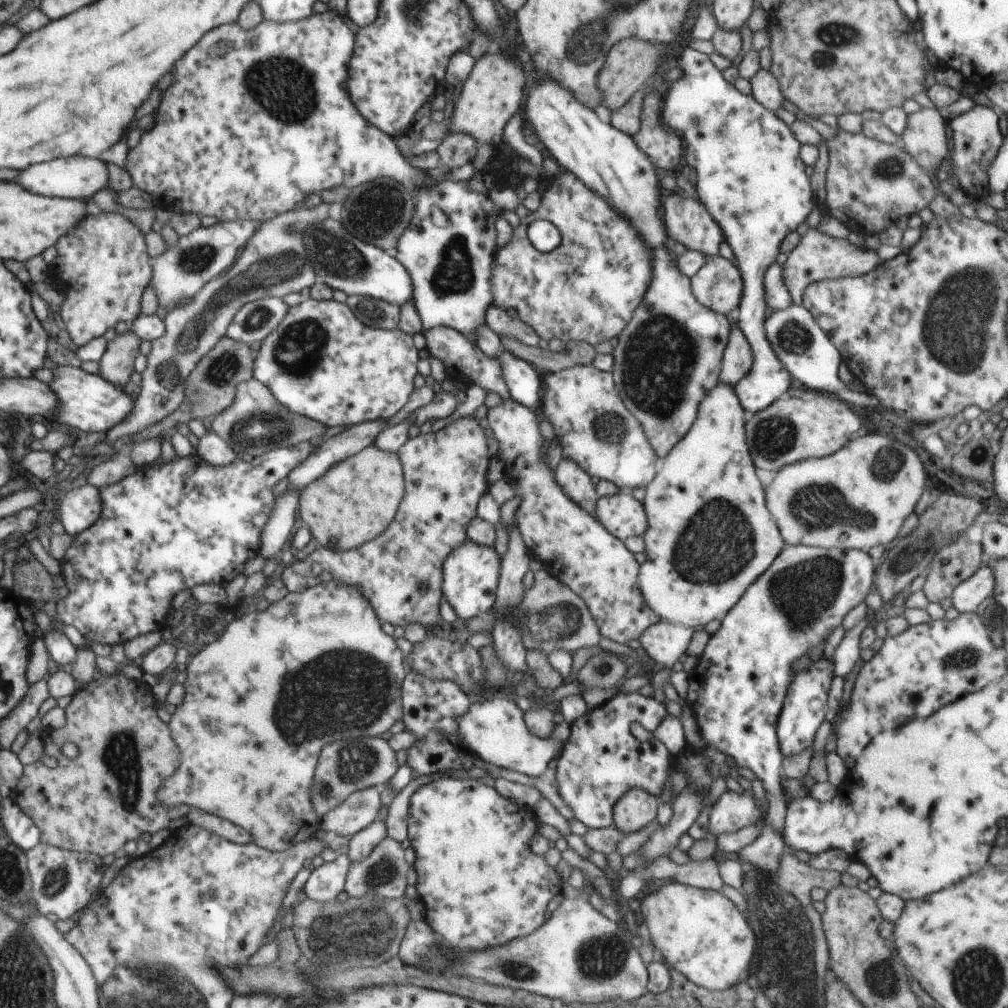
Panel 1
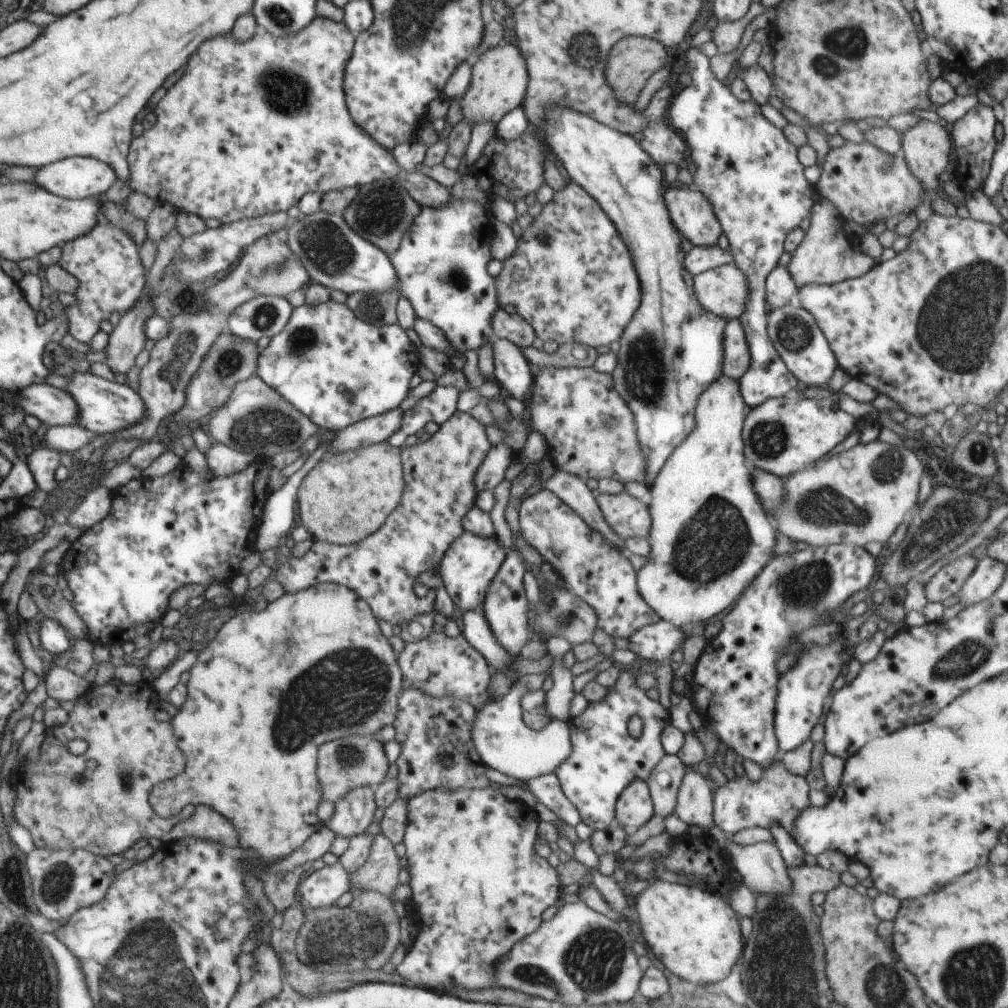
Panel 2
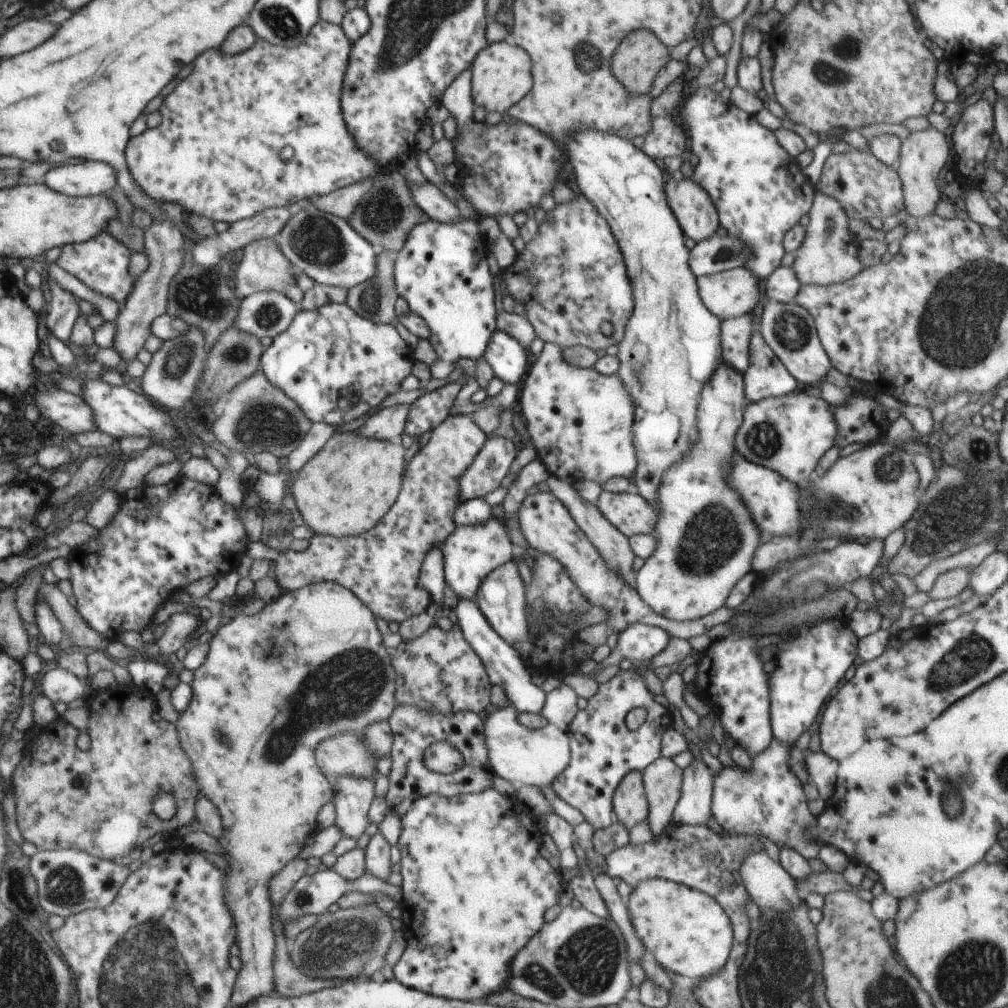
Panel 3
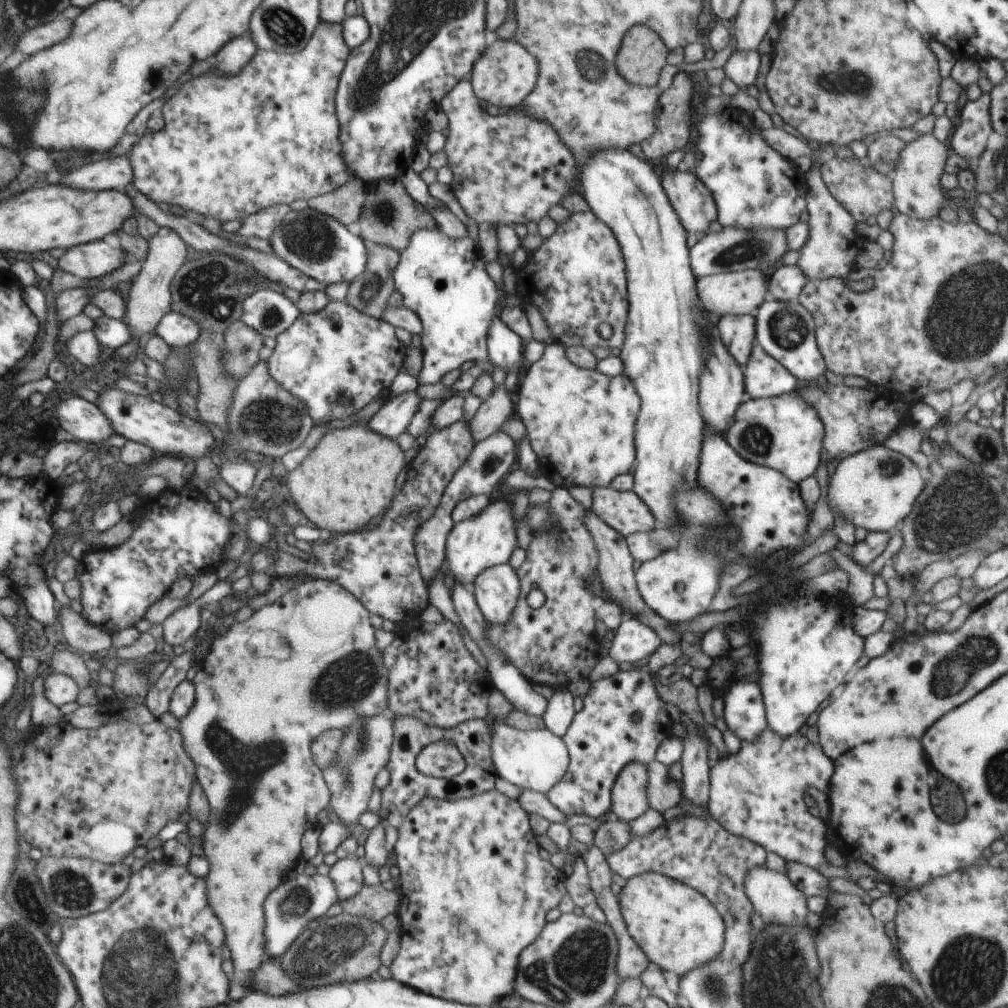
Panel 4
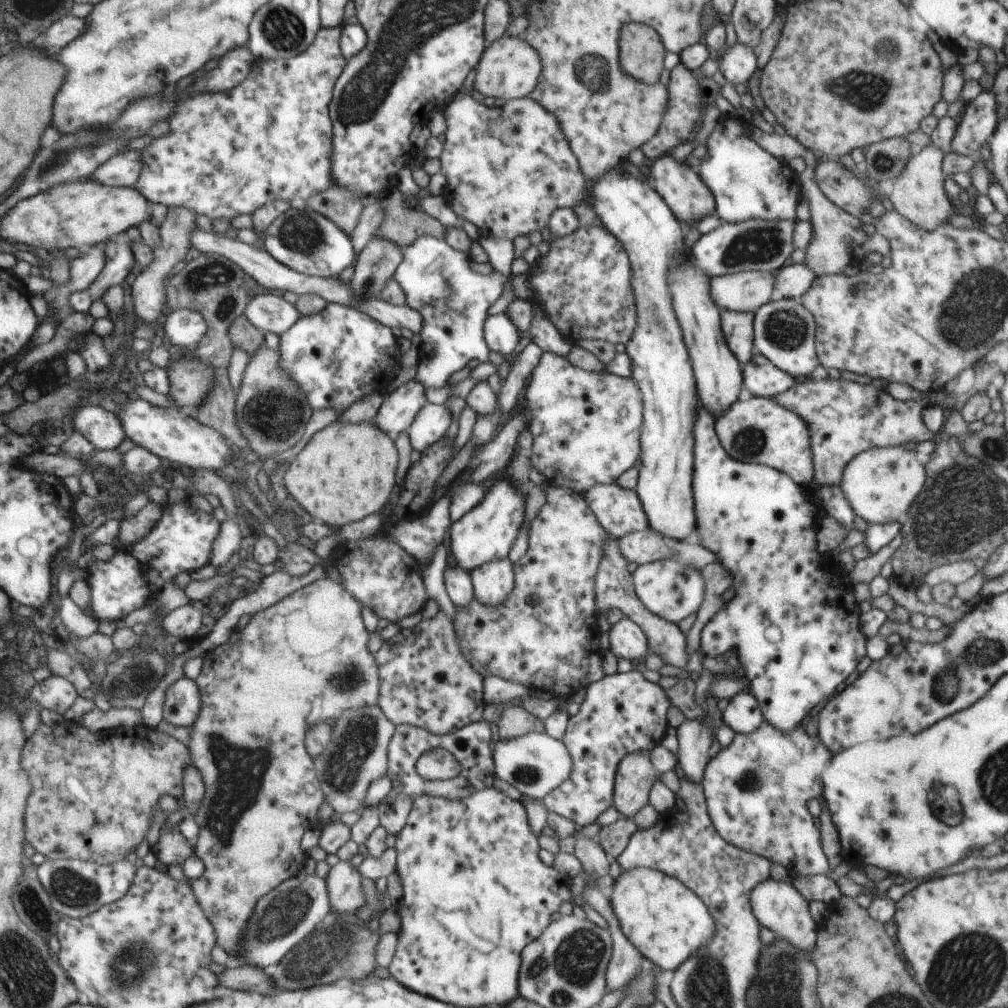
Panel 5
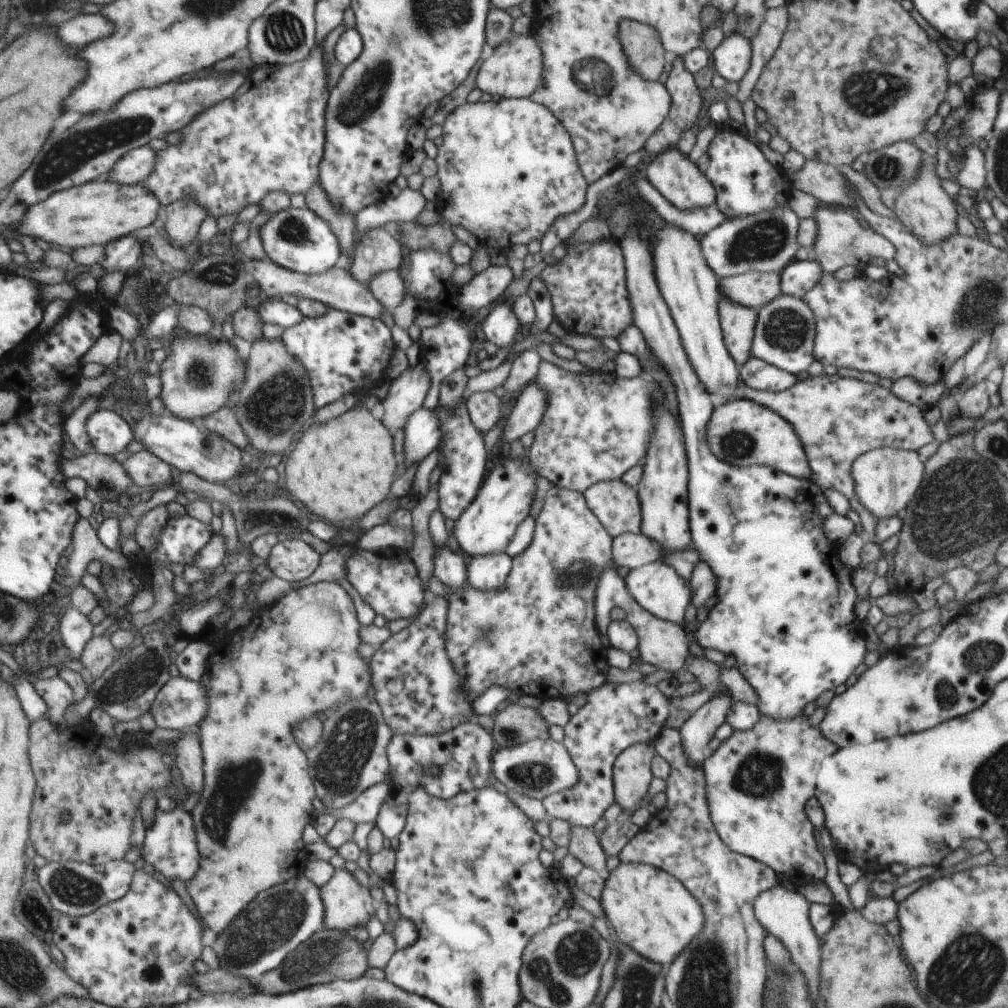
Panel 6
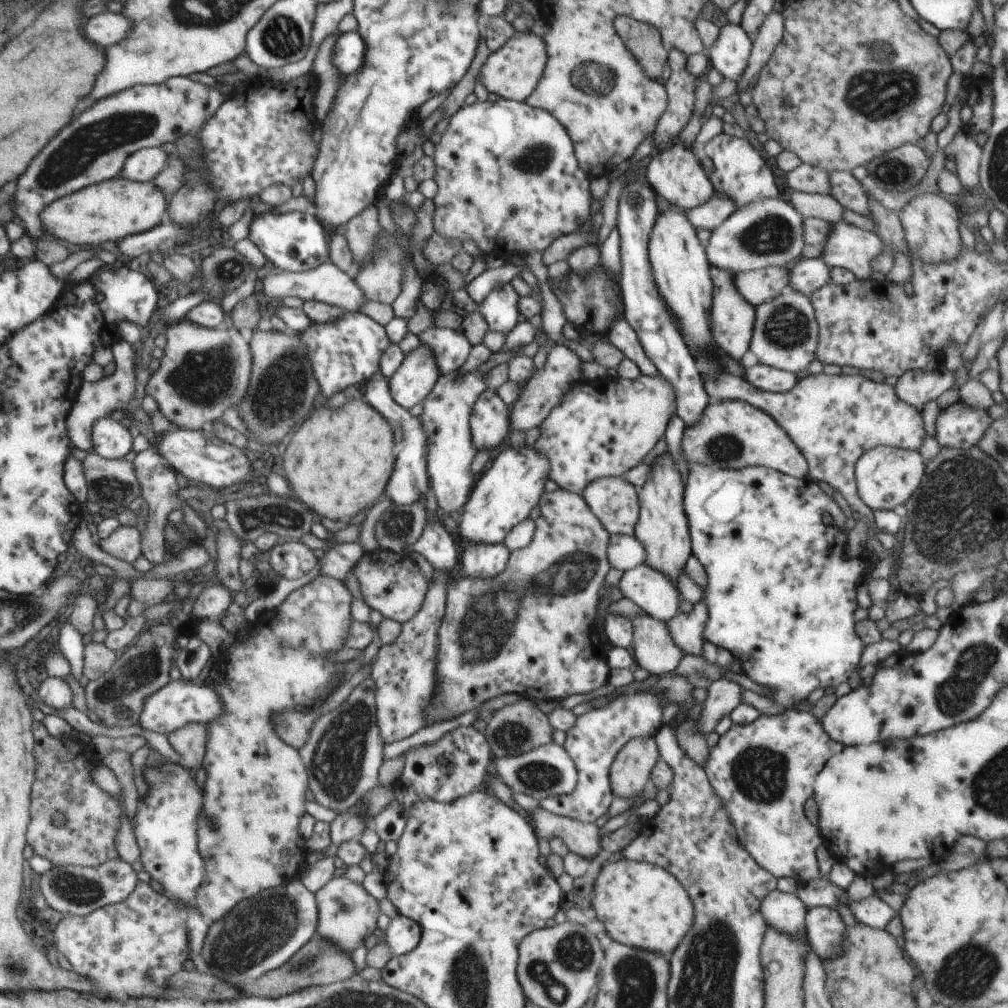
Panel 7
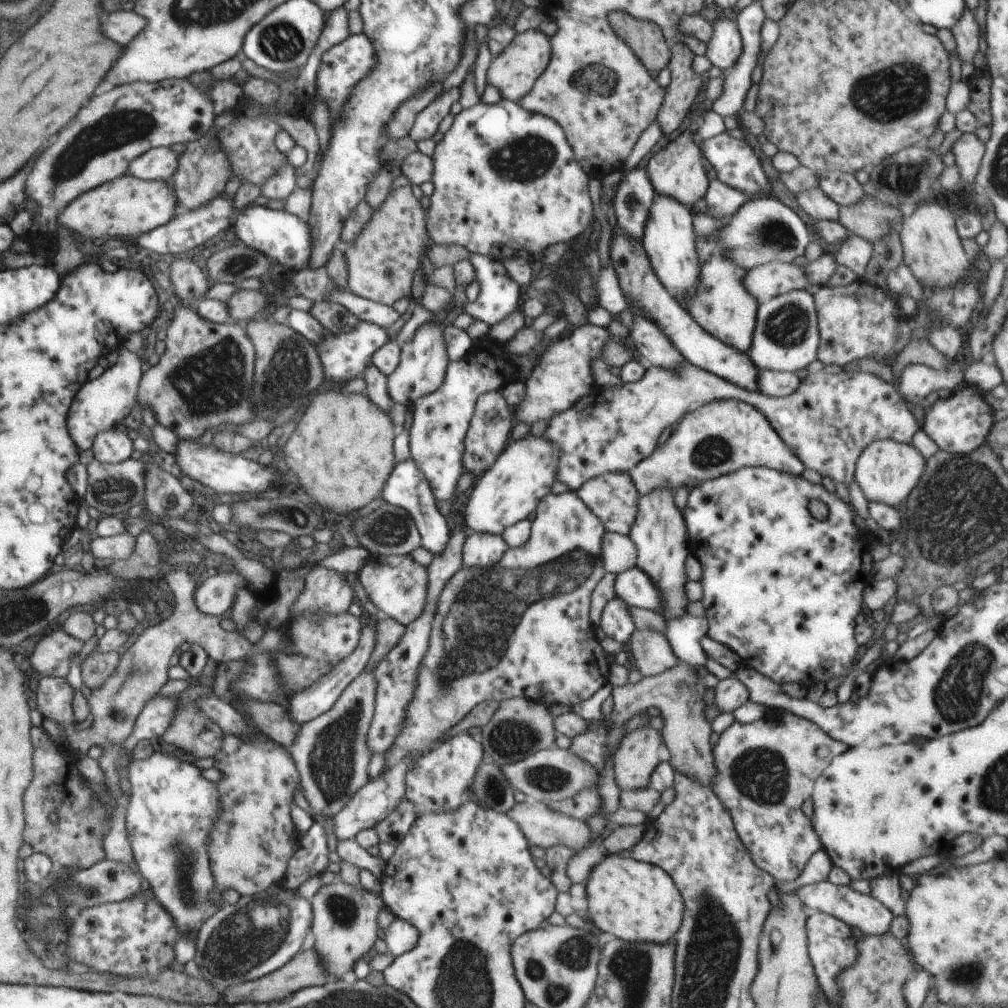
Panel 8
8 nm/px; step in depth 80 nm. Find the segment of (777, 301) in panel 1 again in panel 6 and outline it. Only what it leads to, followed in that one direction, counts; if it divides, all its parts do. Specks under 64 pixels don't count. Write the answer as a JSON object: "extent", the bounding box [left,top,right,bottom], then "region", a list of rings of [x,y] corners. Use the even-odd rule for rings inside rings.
{"extent":[781,257,826,298],"region":[[[812,257],[799,261],[794,260],[781,273],[781,292],[798,298],[803,296],[817,285],[817,282],[826,273]]]}

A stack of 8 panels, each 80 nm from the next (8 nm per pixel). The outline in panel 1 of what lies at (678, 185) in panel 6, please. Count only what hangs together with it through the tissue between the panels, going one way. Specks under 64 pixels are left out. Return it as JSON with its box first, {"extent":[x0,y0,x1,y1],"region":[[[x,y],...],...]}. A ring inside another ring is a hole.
{"extent":[663,192,723,258],"region":[[[668,192],[663,200],[663,219],[667,228],[667,233],[673,242],[684,244],[688,250],[703,252],[709,258],[714,258],[719,254],[719,248],[723,239],[720,225],[713,220],[713,216],[708,212],[705,204],[694,198],[686,198],[682,194]]]}

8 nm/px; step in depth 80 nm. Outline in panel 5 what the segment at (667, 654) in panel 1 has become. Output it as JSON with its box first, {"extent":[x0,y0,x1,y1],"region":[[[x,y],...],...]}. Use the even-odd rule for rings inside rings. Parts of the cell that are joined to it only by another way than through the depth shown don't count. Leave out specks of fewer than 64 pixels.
{"extent":[608,616,649,660],"region":[[[623,616],[619,622],[611,625],[608,632],[611,651],[618,658],[634,660],[649,654],[646,635],[628,617]]]}

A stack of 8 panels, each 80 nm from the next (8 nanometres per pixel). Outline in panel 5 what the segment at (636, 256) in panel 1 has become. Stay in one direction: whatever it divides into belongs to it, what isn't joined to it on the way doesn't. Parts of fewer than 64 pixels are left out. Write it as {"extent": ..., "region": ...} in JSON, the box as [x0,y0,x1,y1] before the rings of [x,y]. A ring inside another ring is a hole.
{"extent":[530,227,634,344],"region":[[[580,227],[573,234],[550,242],[549,254],[540,256],[530,268],[530,282],[536,300],[544,303],[544,312],[558,332],[576,344],[579,338],[608,340],[612,344],[626,344],[634,326],[634,294],[630,286],[630,262],[622,244],[608,232],[598,227]]]}

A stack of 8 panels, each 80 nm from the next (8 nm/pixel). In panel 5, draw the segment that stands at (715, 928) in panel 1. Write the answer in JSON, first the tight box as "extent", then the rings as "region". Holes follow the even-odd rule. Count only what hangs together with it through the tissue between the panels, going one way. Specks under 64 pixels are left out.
{"extent":[608,869,715,971],"region":[[[656,869],[622,871],[608,896],[624,936],[638,952],[664,970],[676,971],[696,949],[713,937],[715,922],[709,908],[677,878]]]}

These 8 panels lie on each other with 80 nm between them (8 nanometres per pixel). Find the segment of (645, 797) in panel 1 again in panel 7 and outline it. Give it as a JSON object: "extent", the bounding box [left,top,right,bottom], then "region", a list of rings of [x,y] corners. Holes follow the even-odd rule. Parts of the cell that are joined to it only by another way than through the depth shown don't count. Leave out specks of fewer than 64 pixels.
{"extent":[609,737,660,800],"region":[[[655,737],[629,740],[616,755],[609,770],[614,796],[634,800],[650,786],[651,772],[660,758]]]}

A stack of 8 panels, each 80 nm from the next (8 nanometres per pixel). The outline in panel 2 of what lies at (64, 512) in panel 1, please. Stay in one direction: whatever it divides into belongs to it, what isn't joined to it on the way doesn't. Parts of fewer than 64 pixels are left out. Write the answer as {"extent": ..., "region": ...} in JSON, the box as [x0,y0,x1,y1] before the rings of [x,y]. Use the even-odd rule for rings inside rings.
{"extent":[68,486,112,528],"region":[[[102,486],[89,491],[70,514],[68,523],[83,528],[93,527],[104,520],[112,508],[112,491]]]}

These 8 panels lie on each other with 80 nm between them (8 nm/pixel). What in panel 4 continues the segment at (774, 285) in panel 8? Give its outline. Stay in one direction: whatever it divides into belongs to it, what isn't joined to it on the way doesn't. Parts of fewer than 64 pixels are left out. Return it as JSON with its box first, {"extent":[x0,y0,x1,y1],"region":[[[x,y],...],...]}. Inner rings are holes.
{"extent":[697,269,770,318],"region":[[[752,269],[699,277],[697,290],[701,304],[710,312],[716,313],[719,318],[724,315],[754,317],[758,307],[770,298],[768,275]]]}

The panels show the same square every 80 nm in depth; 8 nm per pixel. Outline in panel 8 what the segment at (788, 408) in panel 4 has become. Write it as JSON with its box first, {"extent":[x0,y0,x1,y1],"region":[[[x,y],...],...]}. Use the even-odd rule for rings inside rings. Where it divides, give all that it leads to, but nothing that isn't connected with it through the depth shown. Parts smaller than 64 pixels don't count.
{"extent":[629,399,805,495],"region":[[[733,399],[713,401],[696,410],[688,412],[676,425],[674,433],[656,448],[651,456],[642,460],[635,468],[629,471],[629,476],[634,482],[639,495],[650,494],[656,488],[672,488],[676,491],[678,486],[694,488],[704,480],[718,478],[724,474],[729,474],[745,467],[762,466],[780,470],[787,474],[800,476],[805,470],[804,464],[800,458],[792,452],[786,442],[772,430],[768,418],[760,414],[754,406],[736,401]]]}

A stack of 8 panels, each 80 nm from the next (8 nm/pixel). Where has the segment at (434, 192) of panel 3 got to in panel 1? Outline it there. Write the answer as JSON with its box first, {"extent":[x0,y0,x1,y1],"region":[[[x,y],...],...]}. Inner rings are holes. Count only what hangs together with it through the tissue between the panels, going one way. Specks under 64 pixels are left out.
{"extent":[125,11,439,223],"region":[[[326,11],[325,13],[316,13],[310,15],[307,19],[302,19],[301,21],[290,21],[285,23],[274,24],[274,22],[260,22],[256,28],[252,28],[252,30],[242,30],[238,24],[226,24],[226,26],[220,26],[220,28],[216,28],[216,30],[212,30],[212,32],[208,32],[190,52],[186,52],[180,60],[178,60],[178,64],[174,66],[174,82],[172,82],[172,86],[166,90],[166,94],[164,94],[164,98],[162,98],[162,104],[158,106],[158,110],[156,110],[156,126],[148,131],[144,131],[140,141],[137,146],[129,149],[127,154],[127,165],[125,170],[128,171],[128,174],[131,176],[133,186],[139,188],[146,192],[146,194],[150,194],[154,201],[160,206],[166,206],[172,210],[173,213],[196,213],[198,216],[214,216],[218,221],[239,221],[244,219],[255,220],[256,222],[263,223],[264,221],[273,219],[275,216],[279,214],[292,211],[296,204],[300,204],[303,202],[308,194],[316,194],[321,193],[322,190],[328,190],[330,188],[334,188],[334,186],[347,186],[350,188],[356,188],[360,184],[364,184],[364,182],[370,182],[377,178],[386,177],[396,182],[402,183],[405,186],[410,188],[411,192],[414,189],[426,189],[427,187],[432,187],[433,185],[437,185],[439,182],[431,178],[426,171],[421,171],[419,168],[413,167],[401,154],[398,150],[397,144],[395,143],[395,138],[392,138],[390,135],[387,135],[385,132],[382,132],[378,127],[372,126],[367,120],[358,112],[358,109],[354,106],[354,103],[351,101],[350,95],[348,91],[345,89],[345,82],[349,78],[349,60],[354,57],[355,52],[355,34],[352,33],[353,30],[348,28],[347,23],[344,22],[342,17],[334,11]]]}

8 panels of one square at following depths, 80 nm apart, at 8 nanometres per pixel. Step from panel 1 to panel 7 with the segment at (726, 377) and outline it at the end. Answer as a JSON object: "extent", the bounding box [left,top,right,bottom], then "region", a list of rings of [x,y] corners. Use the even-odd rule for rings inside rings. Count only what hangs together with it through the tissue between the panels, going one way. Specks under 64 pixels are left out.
{"extent":[709,265,755,363],"region":[[[710,265],[709,268],[713,294],[711,298],[710,330],[715,344],[739,363],[749,349],[755,327],[755,306],[752,306],[739,292],[735,285],[735,276],[727,270]]]}

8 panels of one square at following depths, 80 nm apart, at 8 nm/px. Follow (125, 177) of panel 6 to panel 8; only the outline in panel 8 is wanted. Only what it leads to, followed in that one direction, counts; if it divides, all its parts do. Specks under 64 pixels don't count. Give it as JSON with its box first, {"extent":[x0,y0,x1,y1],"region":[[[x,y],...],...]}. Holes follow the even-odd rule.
{"extent":[127,147,179,182],"region":[[[157,147],[136,158],[127,174],[150,181],[169,182],[179,166],[179,156],[169,147]]]}

